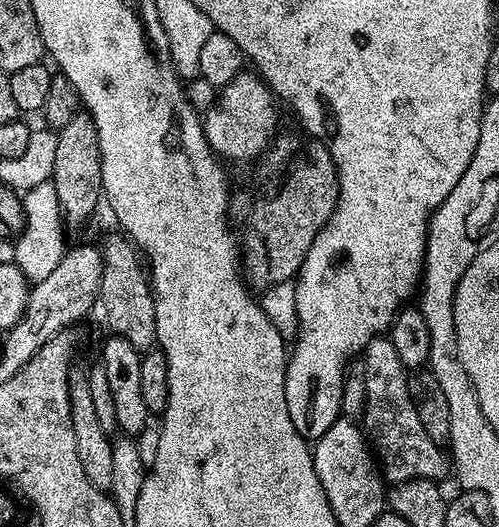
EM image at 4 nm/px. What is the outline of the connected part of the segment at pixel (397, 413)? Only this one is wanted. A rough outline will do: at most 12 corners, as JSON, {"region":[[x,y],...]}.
{"region":[[389,336],[364,350],[365,436],[390,483],[452,469]]}

